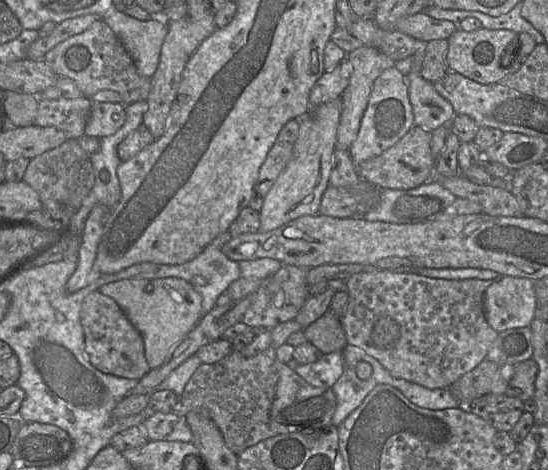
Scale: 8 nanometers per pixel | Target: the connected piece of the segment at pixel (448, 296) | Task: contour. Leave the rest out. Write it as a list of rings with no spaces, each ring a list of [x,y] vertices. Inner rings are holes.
[[[391,270],[357,273],[345,281],[348,304],[339,321],[345,331],[347,344],[361,348],[378,360],[393,377],[428,389],[448,389],[487,358],[498,336],[498,332],[487,322],[483,307],[485,291],[492,282],[436,279]]]

